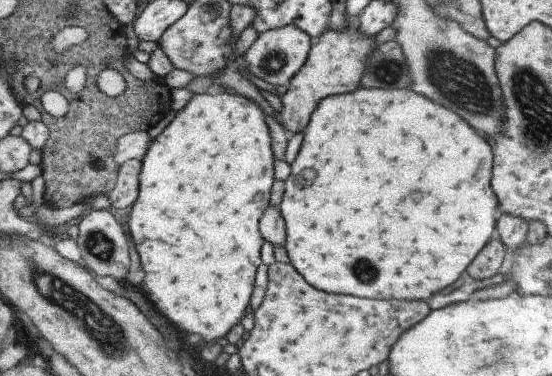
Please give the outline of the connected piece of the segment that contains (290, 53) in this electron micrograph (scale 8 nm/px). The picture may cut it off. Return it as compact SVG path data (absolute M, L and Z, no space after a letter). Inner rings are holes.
M288 24L284 28L274 28L263 32L244 53L248 60L250 73L272 84L274 87L289 82L302 70L309 59L314 39L308 32L298 28L296 24Z

